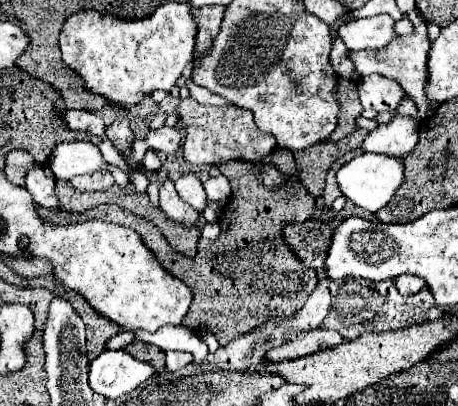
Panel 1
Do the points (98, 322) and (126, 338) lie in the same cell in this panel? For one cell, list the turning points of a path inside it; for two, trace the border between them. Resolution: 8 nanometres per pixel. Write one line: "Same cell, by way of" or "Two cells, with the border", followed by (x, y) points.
Two cells, with the border (106, 349), (106, 341), (108, 339), (111, 339), (114, 335), (117, 335), (120, 331), (123, 330)

